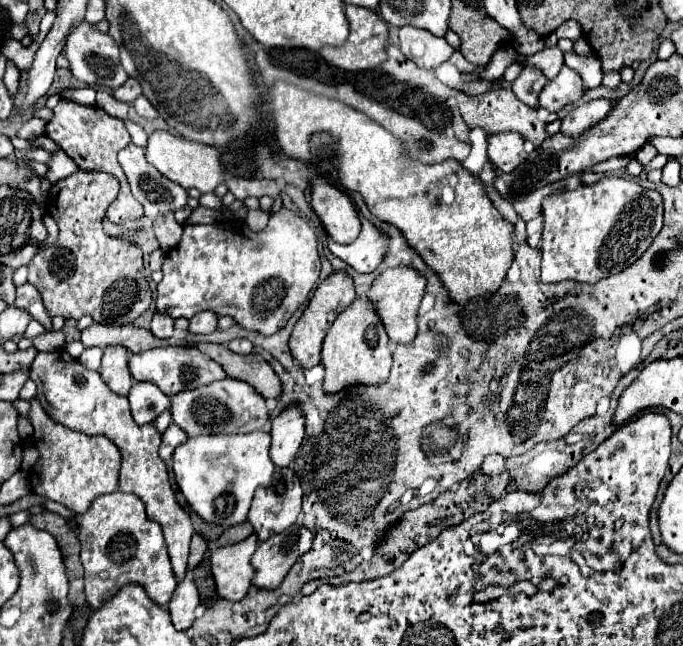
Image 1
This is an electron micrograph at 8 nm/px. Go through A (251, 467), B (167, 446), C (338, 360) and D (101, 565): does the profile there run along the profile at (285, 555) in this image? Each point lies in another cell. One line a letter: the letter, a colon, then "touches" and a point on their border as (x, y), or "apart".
A: apart
B: apart
C: apart
D: apart

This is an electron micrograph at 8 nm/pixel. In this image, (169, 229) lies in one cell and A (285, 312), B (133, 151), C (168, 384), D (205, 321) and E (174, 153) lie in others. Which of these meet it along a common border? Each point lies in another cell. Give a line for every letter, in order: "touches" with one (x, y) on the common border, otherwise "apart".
A: touches (178, 241)
B: touches (163, 215)
C: apart
D: apart
E: apart

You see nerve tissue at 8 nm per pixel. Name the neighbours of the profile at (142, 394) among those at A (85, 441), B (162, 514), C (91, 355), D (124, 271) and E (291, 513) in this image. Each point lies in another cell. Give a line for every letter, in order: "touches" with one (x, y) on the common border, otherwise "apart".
A: apart
B: touches (132, 415)
C: apart
D: apart
E: apart

